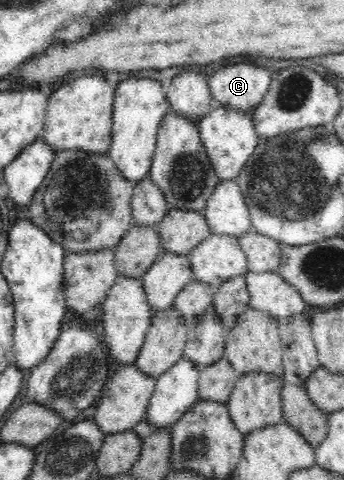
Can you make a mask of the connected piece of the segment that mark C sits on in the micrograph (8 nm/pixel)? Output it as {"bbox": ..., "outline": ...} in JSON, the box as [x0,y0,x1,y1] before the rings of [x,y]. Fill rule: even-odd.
{"bbox":[208,63,274,115],"outline":[[[235,63],[220,67],[208,77],[215,104],[241,110],[249,115],[271,85],[274,74],[253,63]]]}

